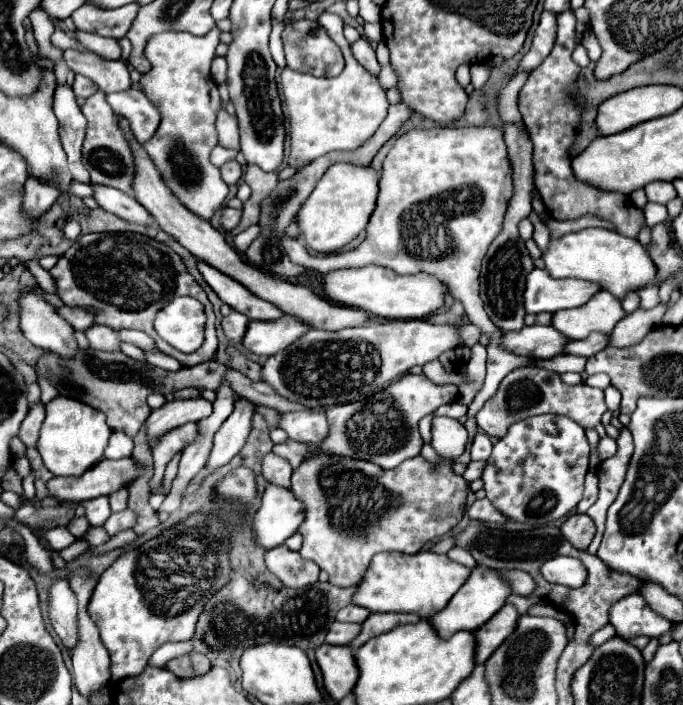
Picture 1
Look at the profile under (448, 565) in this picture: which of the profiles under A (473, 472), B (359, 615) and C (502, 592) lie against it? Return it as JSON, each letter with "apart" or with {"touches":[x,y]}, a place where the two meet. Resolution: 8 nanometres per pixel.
{"A":"apart","B":{"touches":[362,606]},"C":{"touches":[451,596]}}

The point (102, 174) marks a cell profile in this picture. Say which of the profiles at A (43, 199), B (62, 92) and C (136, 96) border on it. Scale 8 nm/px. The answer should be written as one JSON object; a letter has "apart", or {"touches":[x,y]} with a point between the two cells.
{"A":"apart","B":{"touches":[82,145]},"C":{"touches":[111,106]}}

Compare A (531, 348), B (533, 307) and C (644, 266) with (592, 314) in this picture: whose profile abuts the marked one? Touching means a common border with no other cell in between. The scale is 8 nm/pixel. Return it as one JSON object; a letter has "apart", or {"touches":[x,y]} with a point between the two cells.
{"A":{"touches":[560,332]},"B":{"touches":[578,306]},"C":{"touches":[611,294]}}

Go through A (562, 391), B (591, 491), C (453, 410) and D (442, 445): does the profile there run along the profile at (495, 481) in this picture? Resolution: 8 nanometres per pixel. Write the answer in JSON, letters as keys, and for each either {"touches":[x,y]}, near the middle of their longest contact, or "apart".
{"A":{"touches":[544,413]},"B":{"touches":[583,491]},"C":"apart","D":"apart"}

